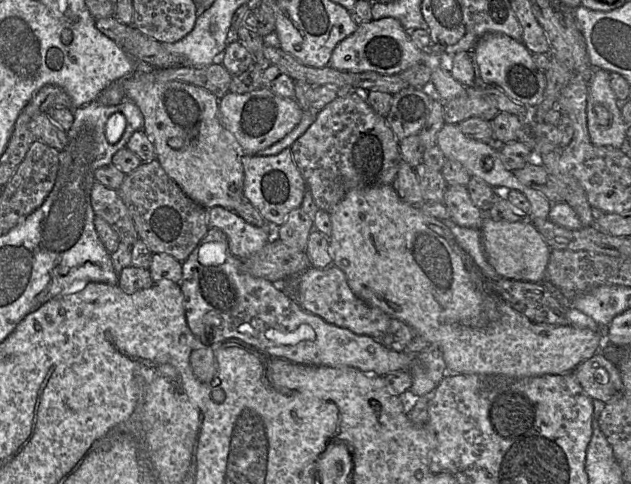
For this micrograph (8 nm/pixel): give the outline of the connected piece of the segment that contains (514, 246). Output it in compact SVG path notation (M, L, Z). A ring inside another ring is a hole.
M486 215L479 230L485 257L499 276L528 282L545 280L545 271L552 249L529 220L498 221Z

